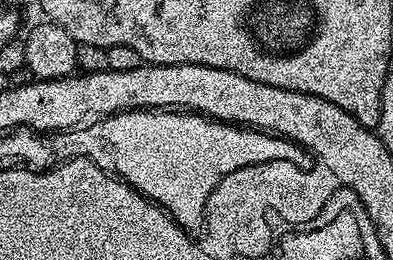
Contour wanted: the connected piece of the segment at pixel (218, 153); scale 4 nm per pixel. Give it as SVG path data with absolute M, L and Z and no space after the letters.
M136 108L123 112L123 173L119 178L170 214L181 230L202 231L205 204L213 188L217 188L229 172L269 160L289 160L305 170L309 156L289 138L280 138L259 128L228 124L198 112L172 112L167 108Z

